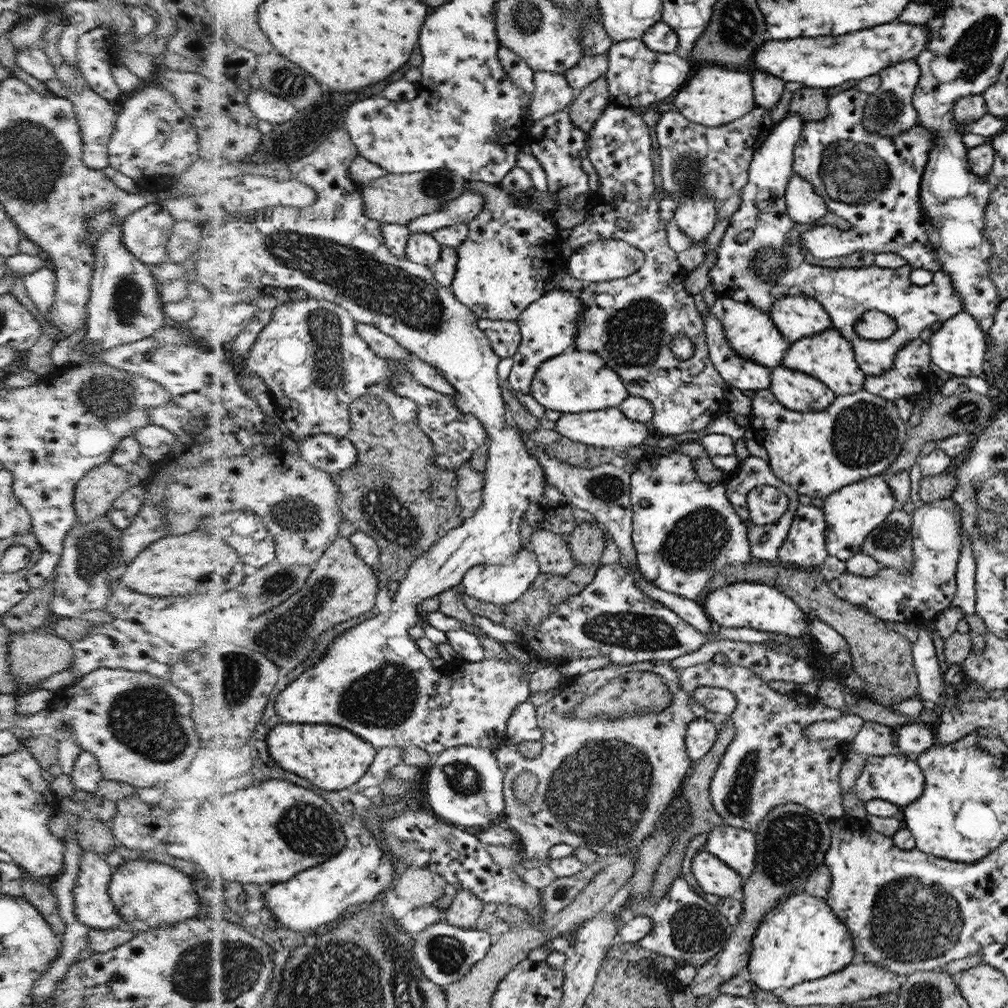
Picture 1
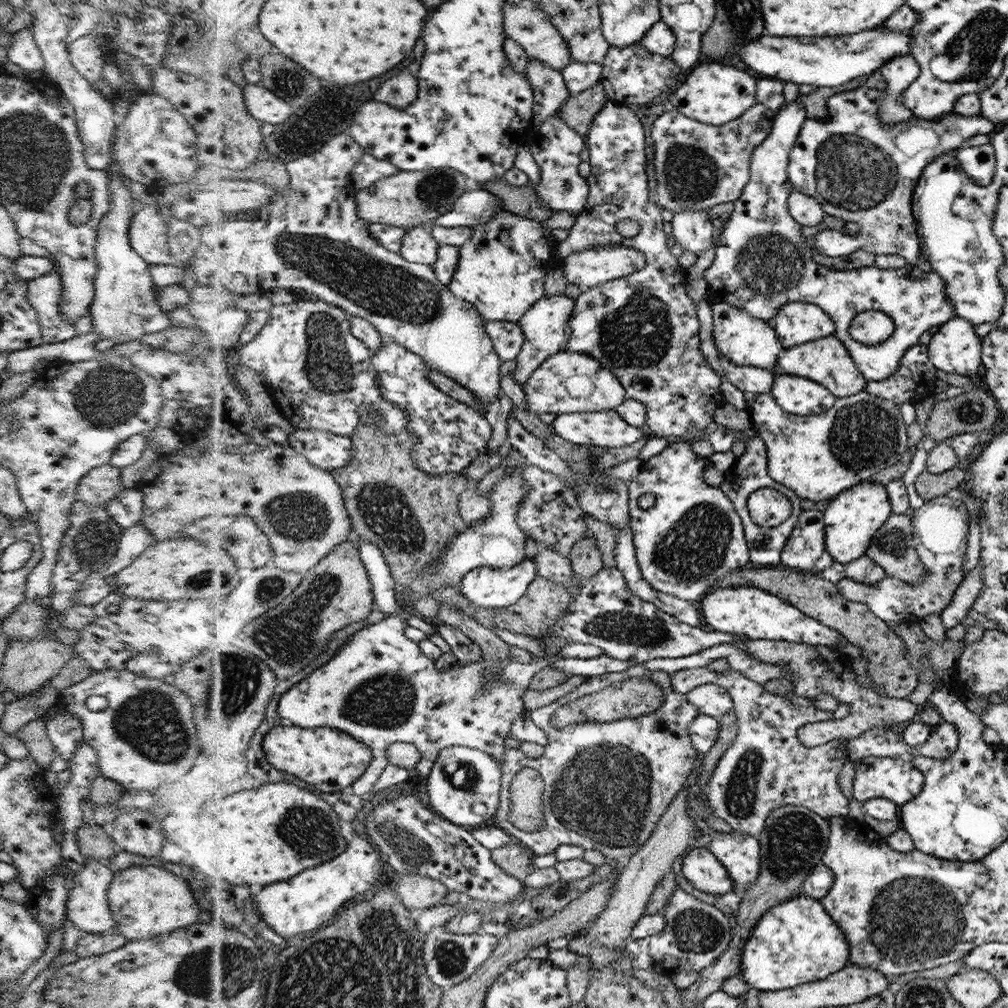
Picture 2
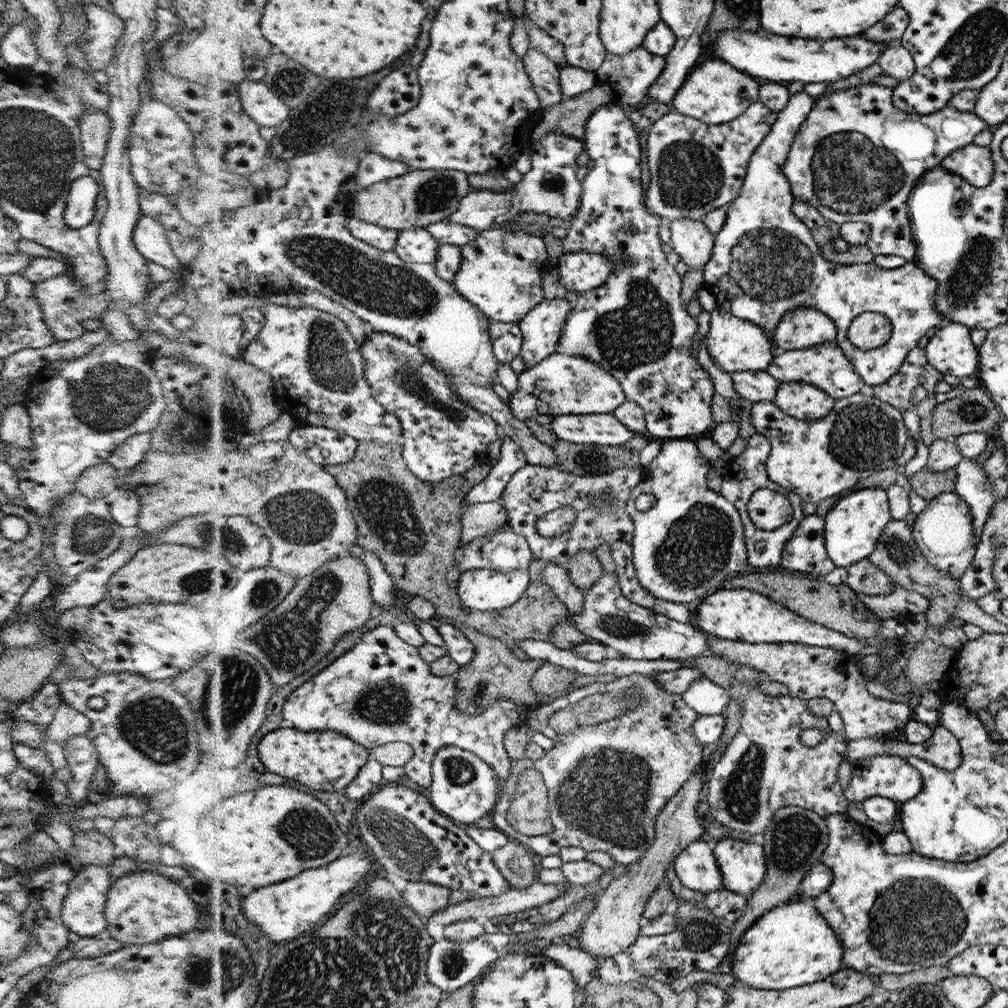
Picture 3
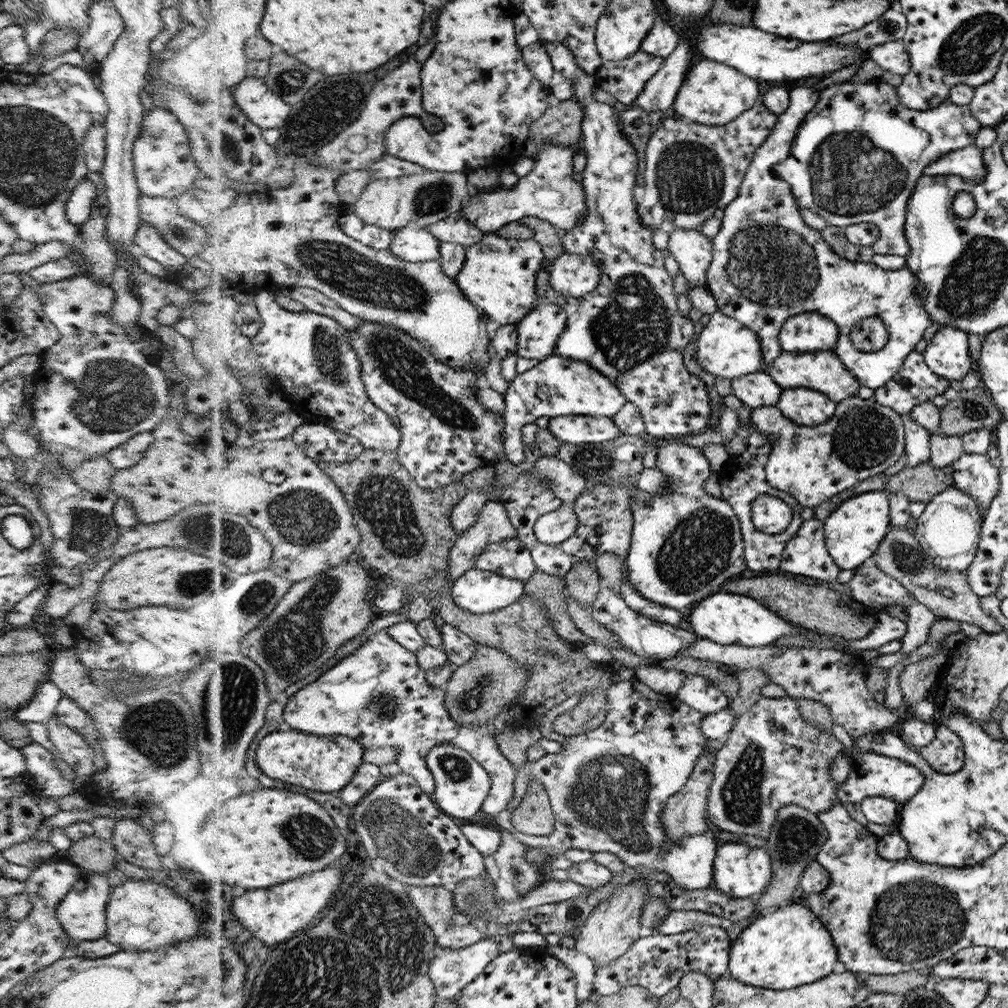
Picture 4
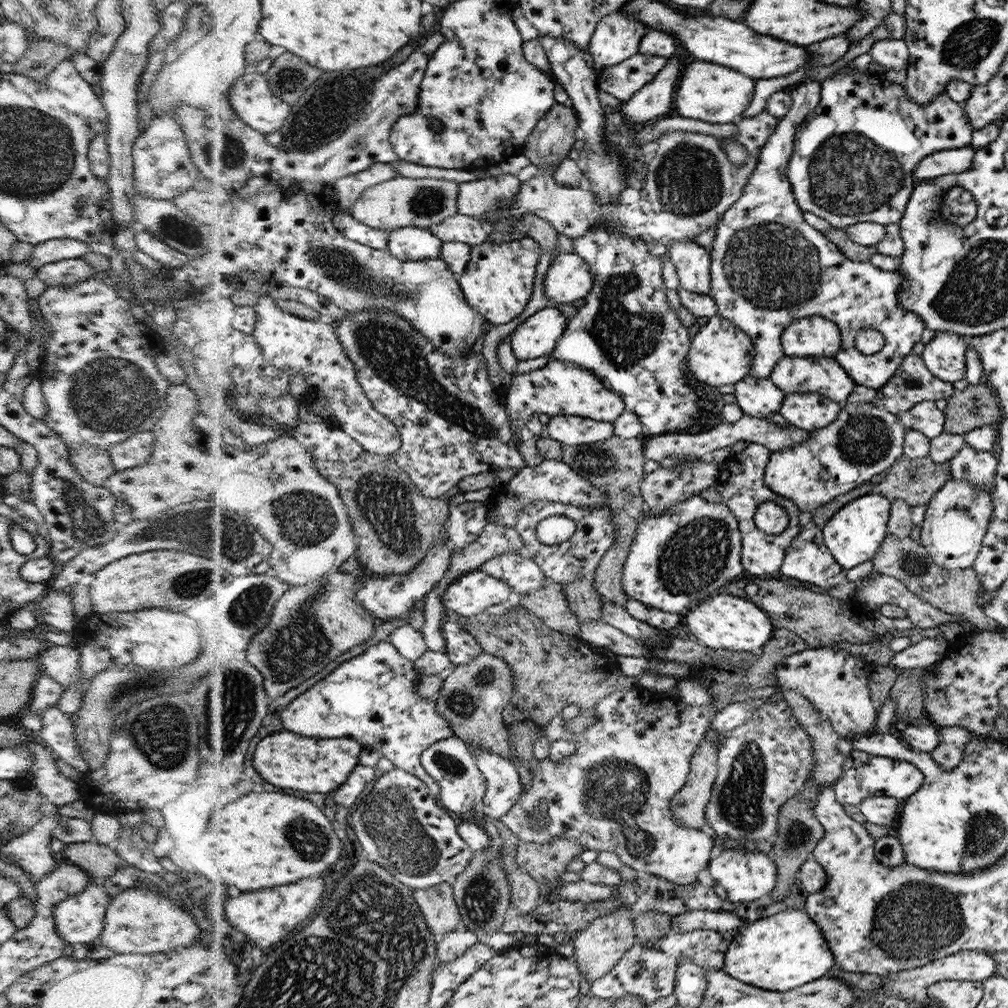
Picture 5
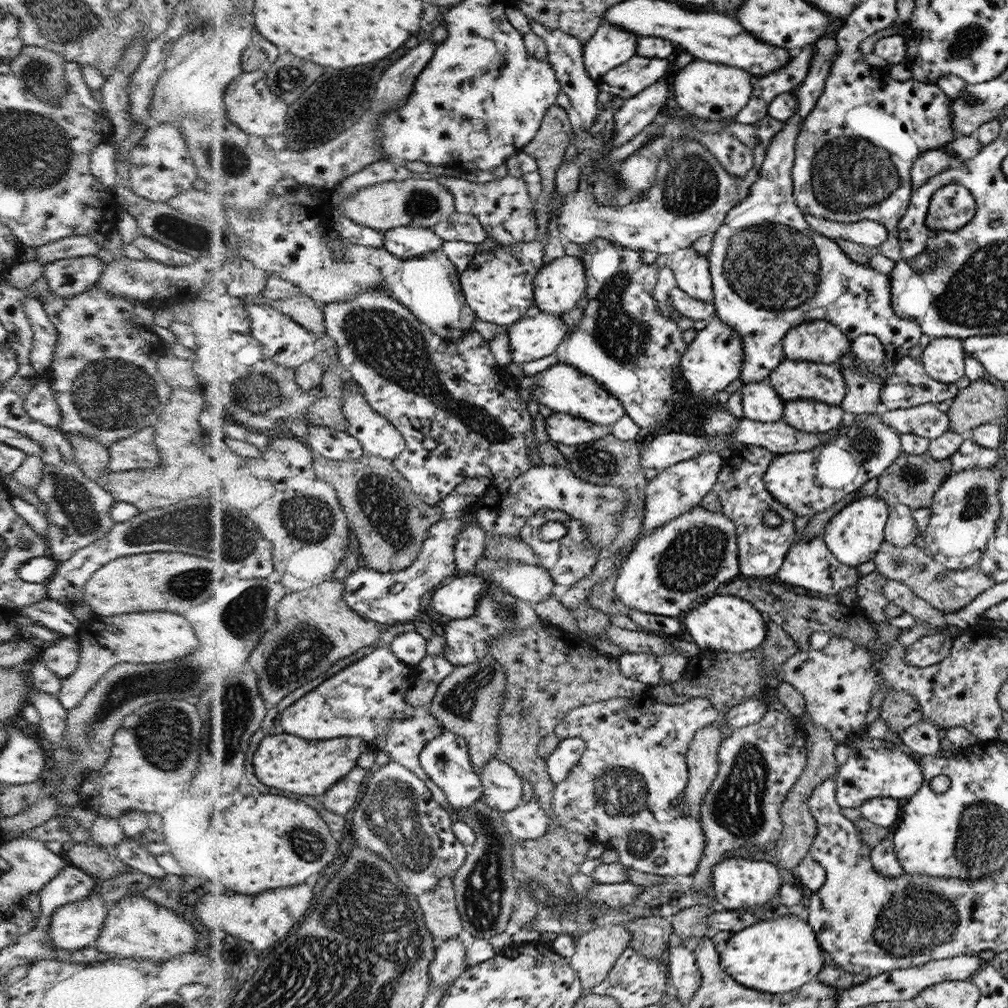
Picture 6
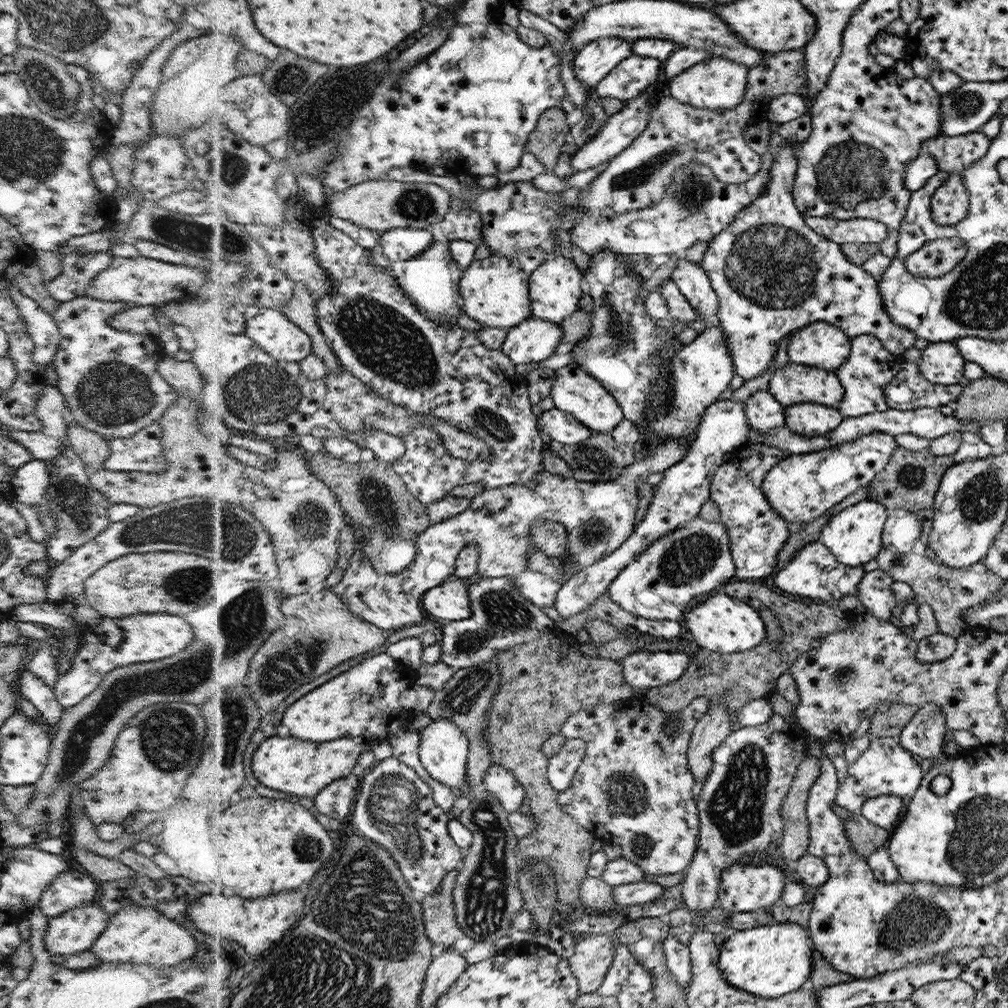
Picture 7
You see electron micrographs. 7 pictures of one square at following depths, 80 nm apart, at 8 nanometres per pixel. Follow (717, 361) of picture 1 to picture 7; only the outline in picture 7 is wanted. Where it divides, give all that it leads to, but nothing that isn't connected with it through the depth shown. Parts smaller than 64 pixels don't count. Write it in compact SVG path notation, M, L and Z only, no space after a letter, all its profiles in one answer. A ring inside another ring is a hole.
M767 390L755 392L744 406L751 428L756 432L773 432L785 425L785 408Z

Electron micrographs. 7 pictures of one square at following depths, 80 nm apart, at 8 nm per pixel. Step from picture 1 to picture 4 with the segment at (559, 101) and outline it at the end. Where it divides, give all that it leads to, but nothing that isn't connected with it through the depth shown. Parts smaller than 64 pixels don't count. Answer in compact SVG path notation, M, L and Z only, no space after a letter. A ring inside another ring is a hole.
M542 41L532 43L522 49L524 62L532 71L532 76L538 79L543 89L552 97L554 74L556 74L552 61Z

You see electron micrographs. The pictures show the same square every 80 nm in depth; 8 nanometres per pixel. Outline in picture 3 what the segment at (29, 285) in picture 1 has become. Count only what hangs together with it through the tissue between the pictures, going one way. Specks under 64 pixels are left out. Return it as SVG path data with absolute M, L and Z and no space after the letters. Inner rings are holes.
M68 273L38 282L32 287L35 297L41 304L45 323L52 330L55 339L58 341L80 338L86 331L82 325L84 320L100 319L103 316L103 310L105 310L109 301L107 296L104 293L100 293L85 297L83 288L85 286L74 277L68 275Z

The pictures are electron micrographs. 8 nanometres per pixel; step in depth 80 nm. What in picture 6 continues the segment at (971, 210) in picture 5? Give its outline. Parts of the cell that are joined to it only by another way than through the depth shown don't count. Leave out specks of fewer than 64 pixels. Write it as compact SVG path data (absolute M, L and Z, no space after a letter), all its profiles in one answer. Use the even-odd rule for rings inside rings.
M956 183L938 189L931 198L930 208L927 226L948 231L964 227L977 212L972 193Z

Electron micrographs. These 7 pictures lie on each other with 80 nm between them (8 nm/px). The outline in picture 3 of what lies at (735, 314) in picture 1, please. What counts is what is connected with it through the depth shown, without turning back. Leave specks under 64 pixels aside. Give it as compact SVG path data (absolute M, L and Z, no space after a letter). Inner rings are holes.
M716 308L711 312L709 333L706 335L707 351L714 363L724 372L744 372L745 370L764 370L775 360L778 349L774 340L767 337L764 331L746 318L738 318L731 311Z

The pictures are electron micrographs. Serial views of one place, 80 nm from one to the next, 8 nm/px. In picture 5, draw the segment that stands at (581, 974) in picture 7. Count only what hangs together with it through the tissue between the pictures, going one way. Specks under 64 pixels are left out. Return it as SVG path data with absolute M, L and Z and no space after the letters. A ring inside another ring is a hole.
M620 907L620 909L616 909L604 917L596 915L587 927L573 935L571 941L574 946L573 956L576 958L579 970L583 970L583 974L585 974L590 985L594 980L611 972L624 954L638 941L633 918L630 907Z

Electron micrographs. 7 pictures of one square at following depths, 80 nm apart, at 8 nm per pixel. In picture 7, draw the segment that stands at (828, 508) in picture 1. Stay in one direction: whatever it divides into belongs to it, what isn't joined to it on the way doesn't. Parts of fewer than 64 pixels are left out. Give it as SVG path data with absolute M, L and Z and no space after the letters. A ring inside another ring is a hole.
M864 499L832 515L823 526L818 539L841 564L864 566L879 557L883 549L882 534L887 522L888 508L875 500Z

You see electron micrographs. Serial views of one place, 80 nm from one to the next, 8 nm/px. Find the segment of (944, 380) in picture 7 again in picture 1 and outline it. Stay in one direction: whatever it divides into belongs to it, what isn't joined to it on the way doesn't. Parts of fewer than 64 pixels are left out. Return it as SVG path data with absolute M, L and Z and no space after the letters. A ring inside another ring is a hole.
M963 310L954 317L941 324L941 327L933 332L929 340L932 354L932 363L938 368L955 376L985 376L987 375L987 337L971 314Z

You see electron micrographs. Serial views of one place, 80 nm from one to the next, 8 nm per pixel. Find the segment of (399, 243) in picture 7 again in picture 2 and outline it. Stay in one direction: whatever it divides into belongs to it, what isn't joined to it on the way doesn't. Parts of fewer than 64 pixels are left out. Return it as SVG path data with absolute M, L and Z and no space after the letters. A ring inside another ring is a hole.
M416 227L407 232L402 253L410 262L434 265L439 261L441 245L429 228Z

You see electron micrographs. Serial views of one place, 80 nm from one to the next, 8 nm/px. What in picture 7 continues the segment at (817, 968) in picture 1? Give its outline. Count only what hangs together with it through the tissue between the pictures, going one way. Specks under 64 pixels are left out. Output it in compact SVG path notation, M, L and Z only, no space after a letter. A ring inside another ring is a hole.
M776 922L729 933L720 945L719 969L736 988L760 998L778 998L806 984L814 968L815 952L808 927Z

